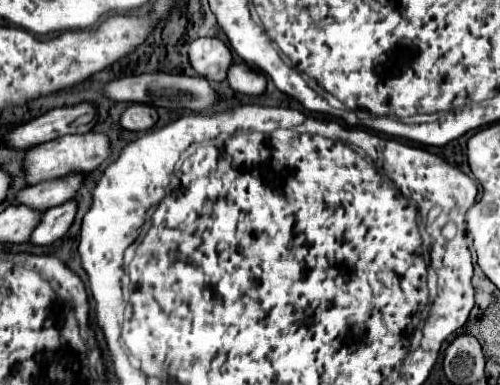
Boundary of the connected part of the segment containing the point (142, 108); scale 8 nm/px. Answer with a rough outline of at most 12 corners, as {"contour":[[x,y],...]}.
{"contour":[[132,104],[120,124],[126,130],[148,130],[158,112],[148,104]]}

